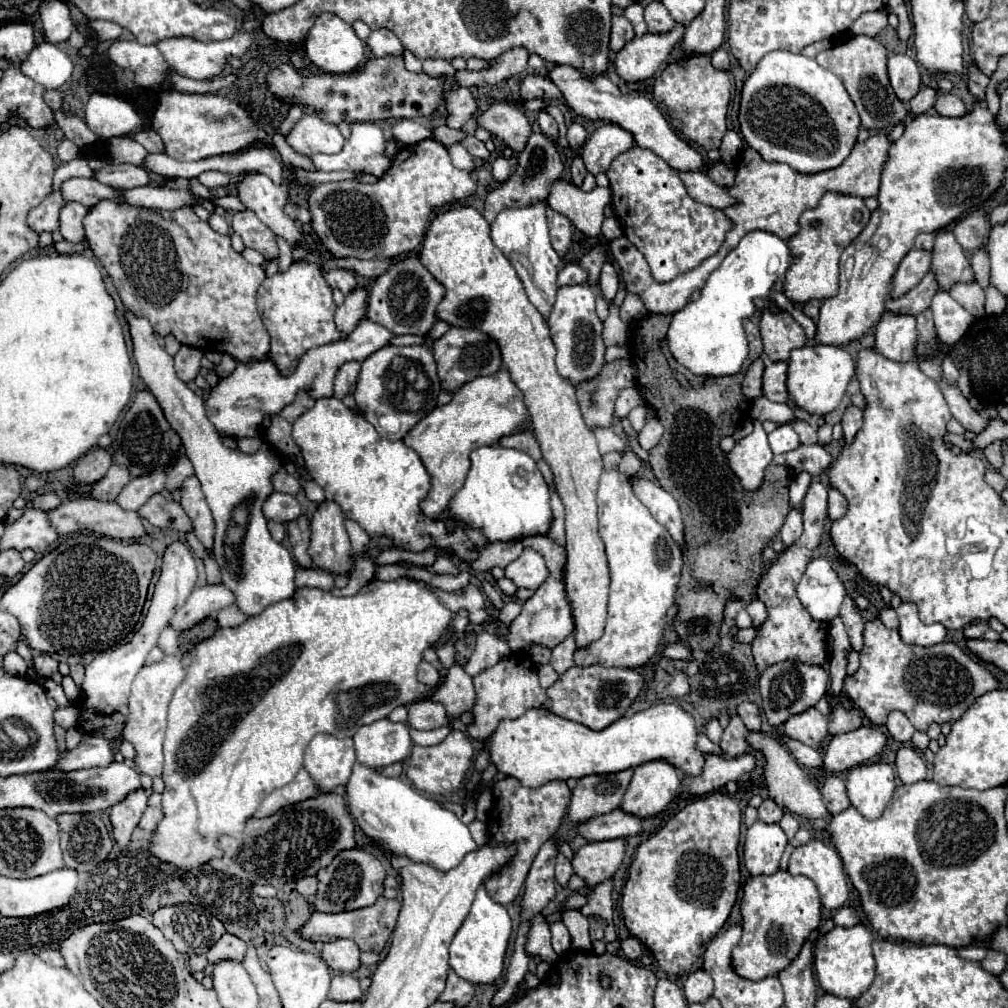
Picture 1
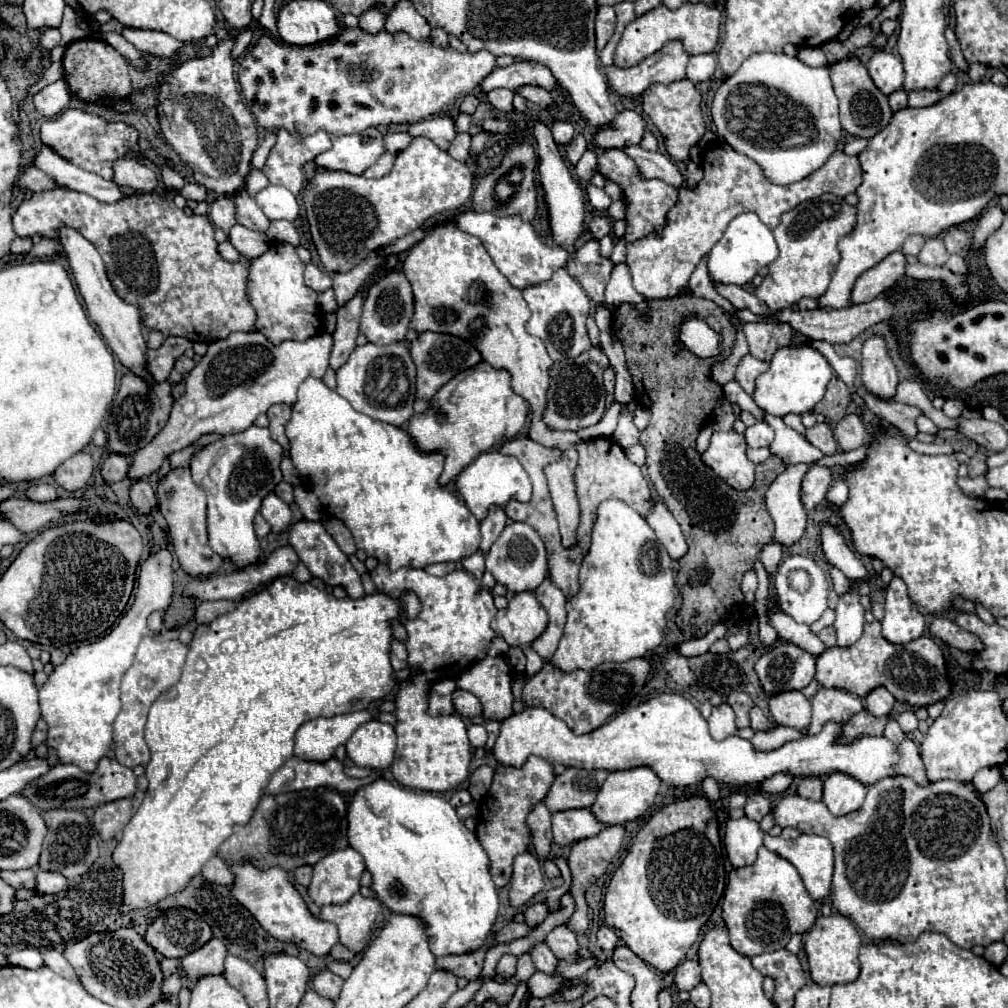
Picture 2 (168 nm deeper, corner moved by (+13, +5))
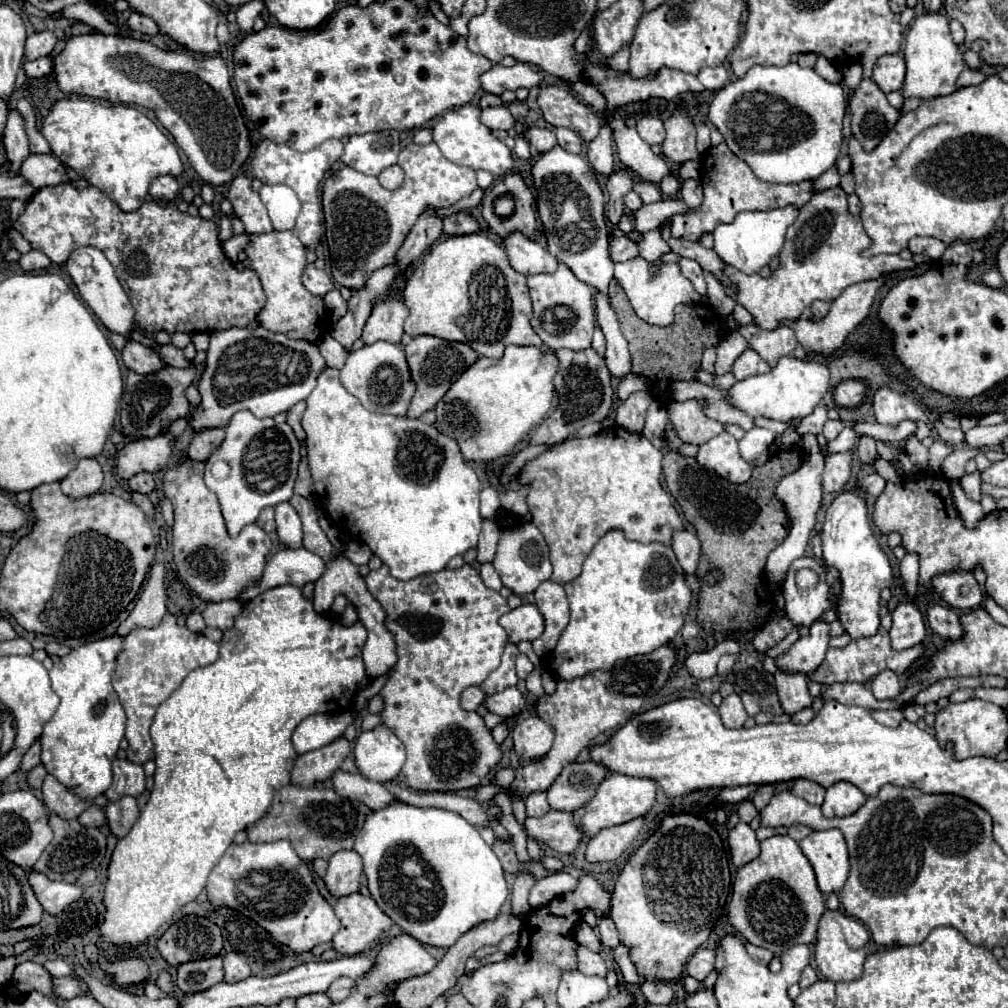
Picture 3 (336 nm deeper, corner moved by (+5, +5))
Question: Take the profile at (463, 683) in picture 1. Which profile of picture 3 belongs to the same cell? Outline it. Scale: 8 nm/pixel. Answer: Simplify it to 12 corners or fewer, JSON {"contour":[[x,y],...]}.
{"contour":[[515,686],[487,696],[483,706],[507,718],[531,710],[525,698]]}

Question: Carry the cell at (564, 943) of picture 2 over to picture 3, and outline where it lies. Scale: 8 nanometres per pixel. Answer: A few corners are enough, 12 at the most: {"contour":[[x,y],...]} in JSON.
{"contour":[[577,946],[577,970],[587,976],[605,976],[603,958]]}

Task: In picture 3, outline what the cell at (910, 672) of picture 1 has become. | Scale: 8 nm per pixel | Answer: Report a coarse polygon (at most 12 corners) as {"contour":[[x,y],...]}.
{"contour":[[881,626],[875,636],[829,648],[809,678],[867,684],[883,670],[903,674],[923,644],[893,650]]}

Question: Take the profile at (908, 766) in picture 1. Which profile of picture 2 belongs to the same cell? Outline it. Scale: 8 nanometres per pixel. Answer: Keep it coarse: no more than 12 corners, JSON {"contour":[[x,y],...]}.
{"contour":[[889,720],[885,736],[893,742],[901,742],[905,732],[897,720]]}

